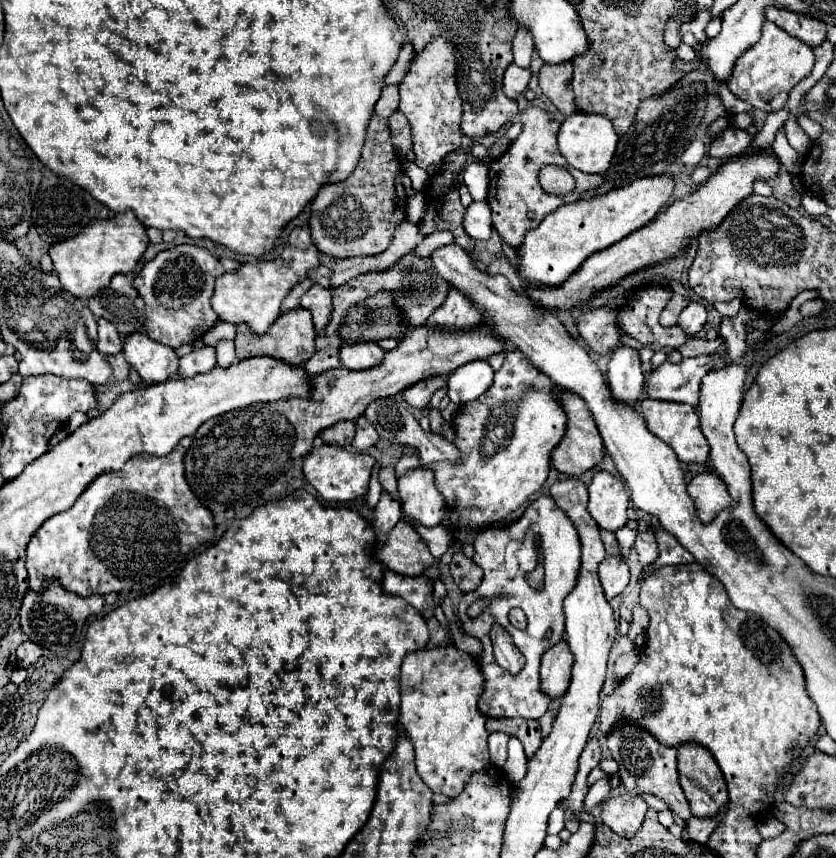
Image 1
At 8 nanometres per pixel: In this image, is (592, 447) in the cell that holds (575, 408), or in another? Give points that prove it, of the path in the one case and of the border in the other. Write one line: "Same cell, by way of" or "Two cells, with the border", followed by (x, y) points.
Same cell, by way of (574, 431)

